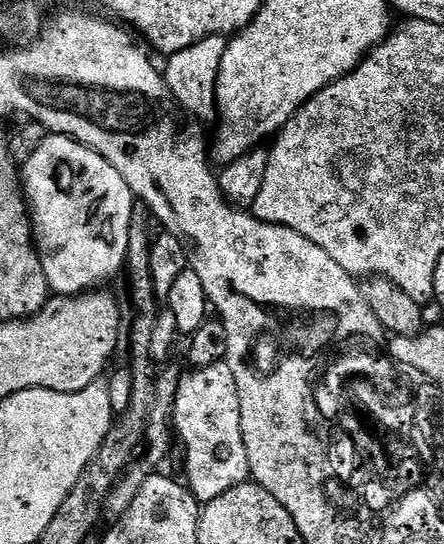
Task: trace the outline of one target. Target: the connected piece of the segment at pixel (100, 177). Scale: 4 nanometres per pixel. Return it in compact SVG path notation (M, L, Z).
M50 133L23 165L23 189L33 223L37 255L41 257L43 272L54 295L83 294L122 273L135 199L123 176L119 176L104 156L66 134Z

